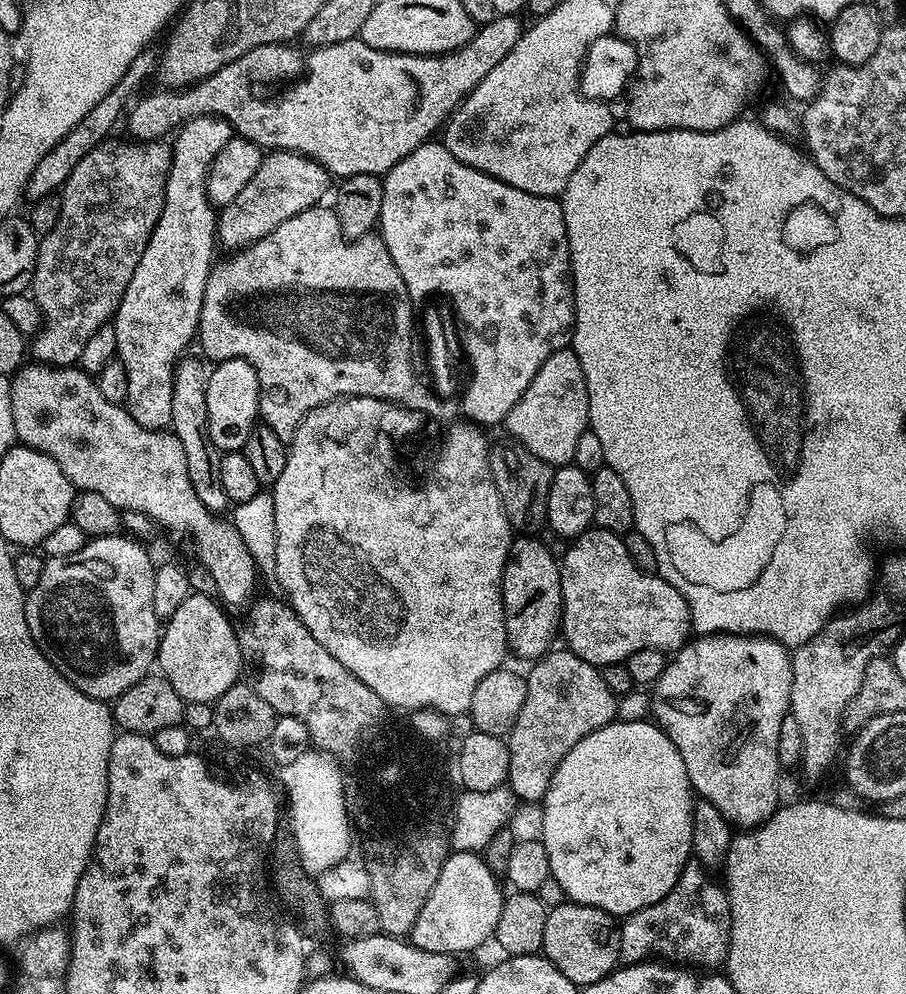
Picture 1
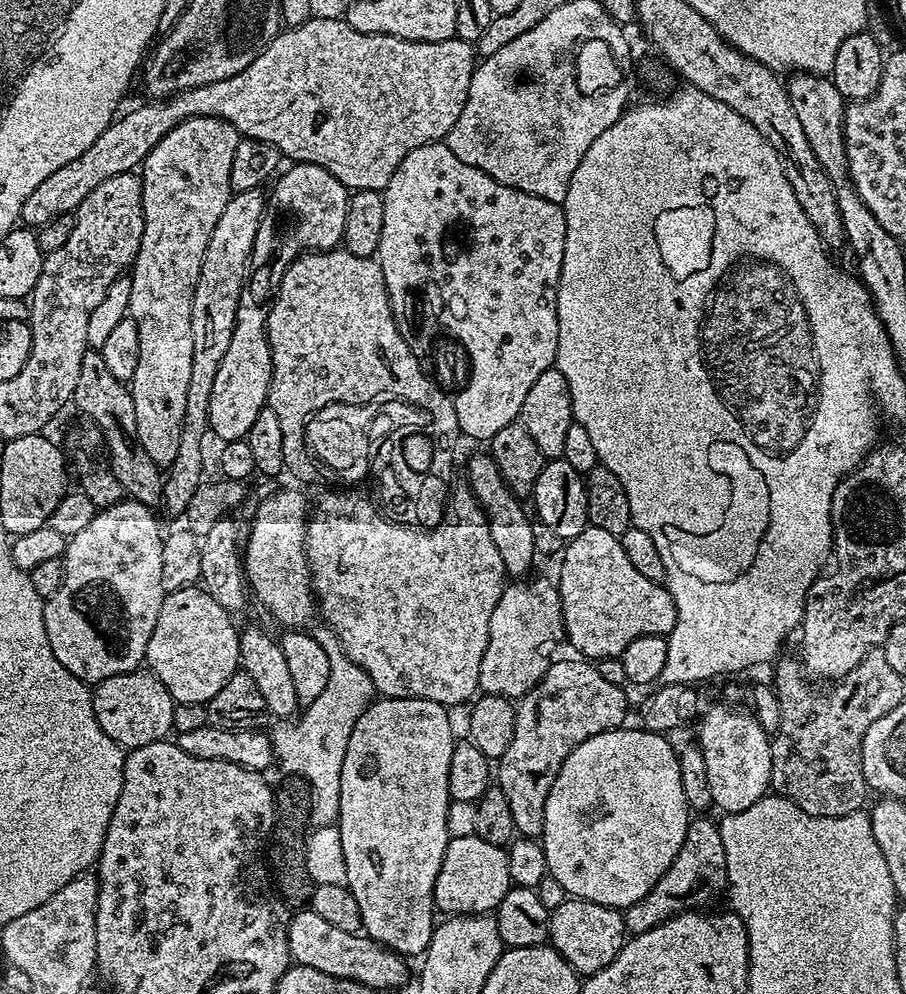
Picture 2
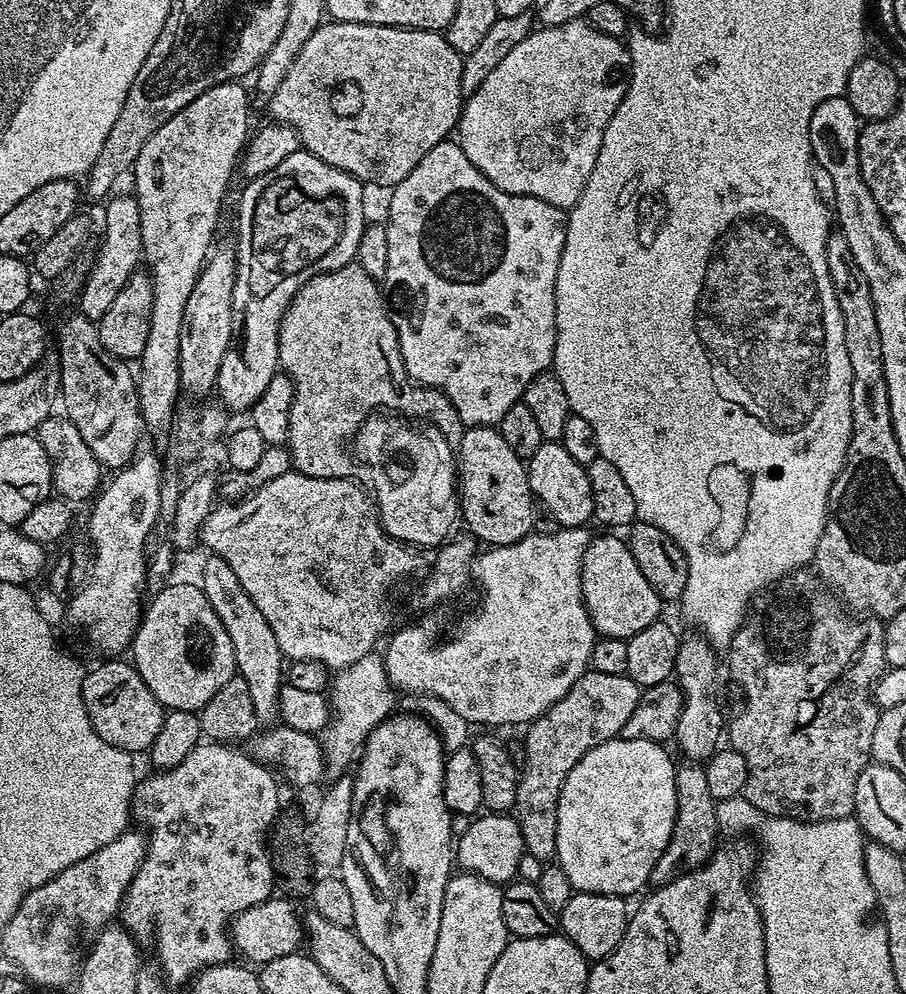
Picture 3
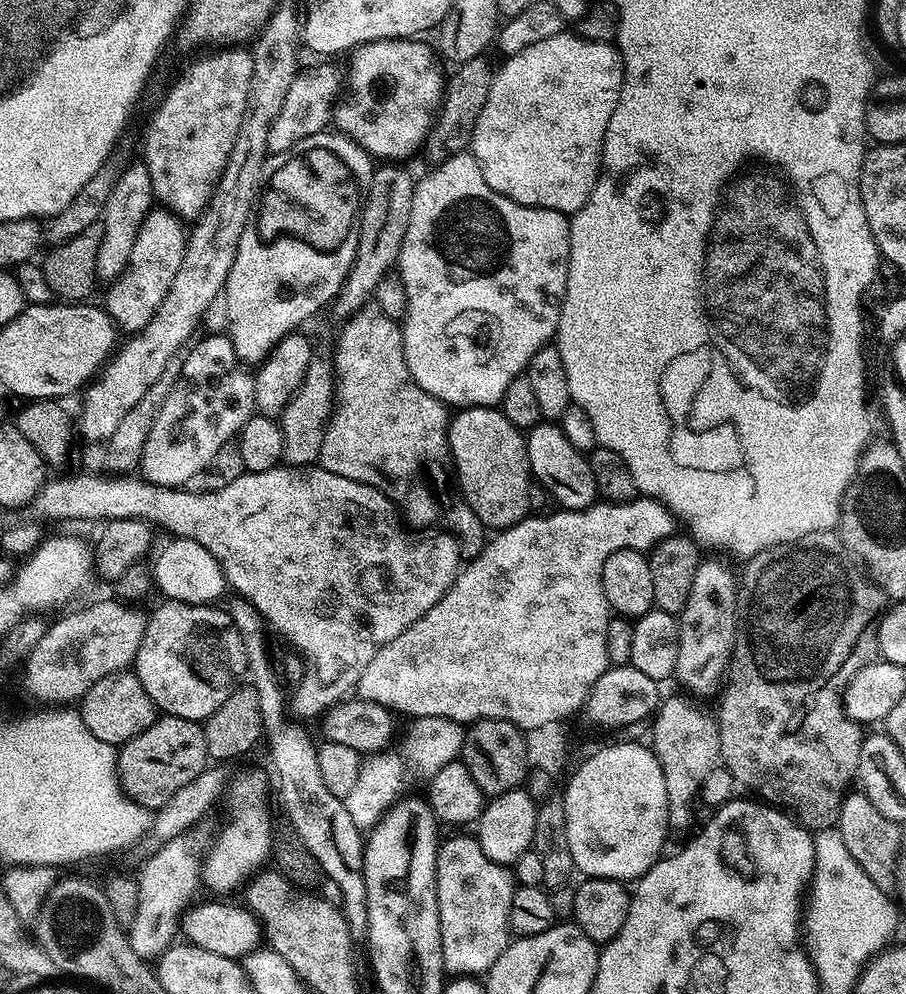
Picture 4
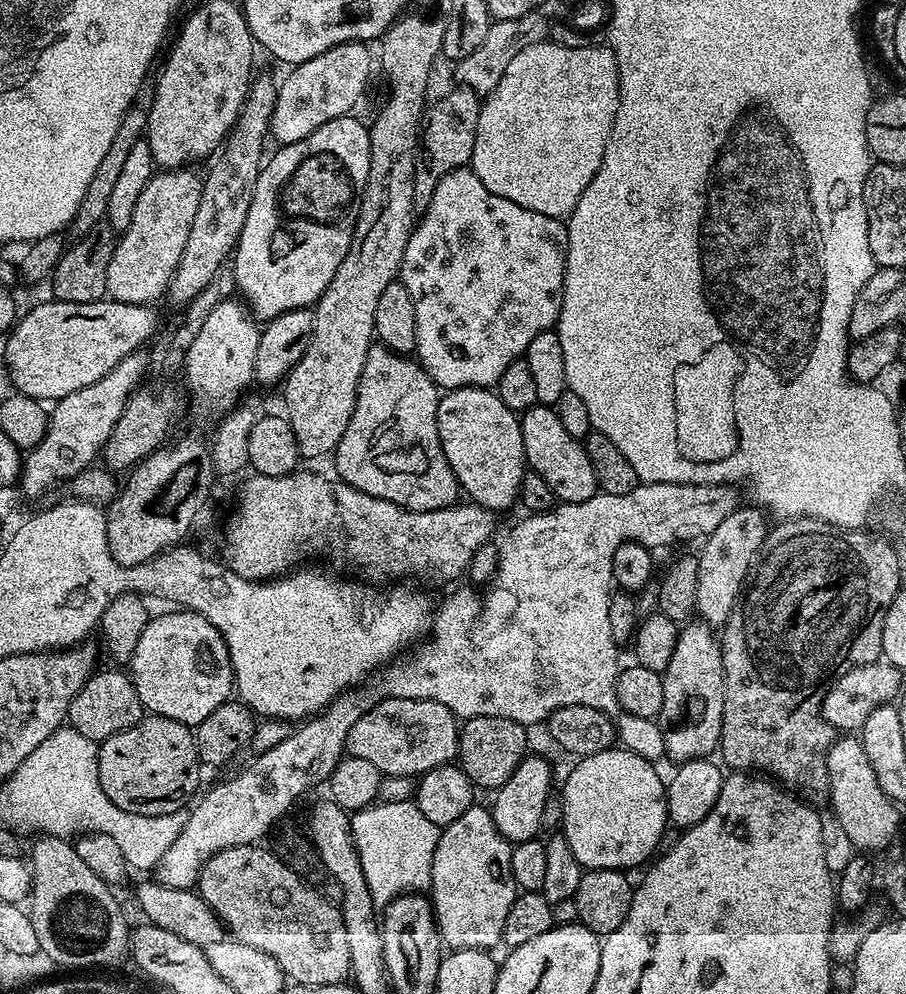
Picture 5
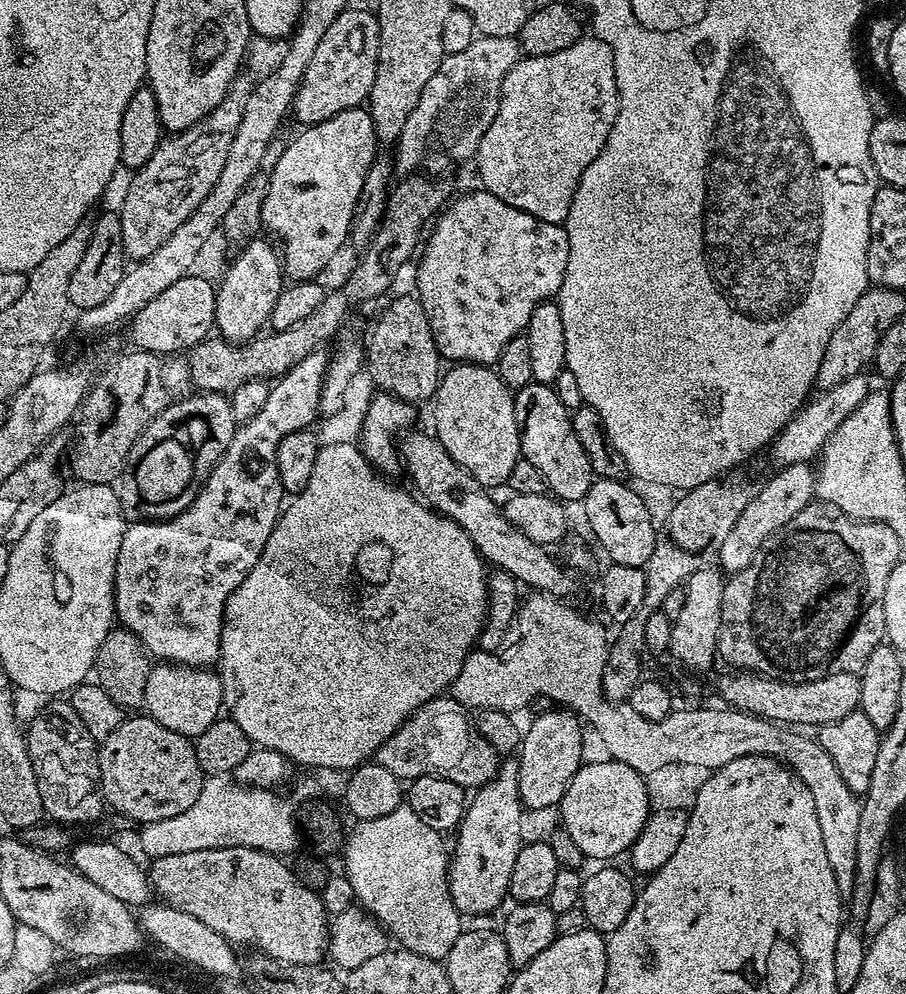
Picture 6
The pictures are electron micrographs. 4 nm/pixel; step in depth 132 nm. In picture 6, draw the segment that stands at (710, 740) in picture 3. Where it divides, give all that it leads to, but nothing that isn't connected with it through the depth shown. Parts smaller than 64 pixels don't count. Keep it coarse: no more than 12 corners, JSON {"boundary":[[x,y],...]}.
{"boundary":[[811,463],[781,468],[734,522],[718,564],[746,570],[816,496]]}

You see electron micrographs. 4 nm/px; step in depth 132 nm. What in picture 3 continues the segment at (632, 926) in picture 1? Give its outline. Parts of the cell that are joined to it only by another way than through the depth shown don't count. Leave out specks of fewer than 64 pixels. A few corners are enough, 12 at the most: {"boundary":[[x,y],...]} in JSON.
{"boundary":[[704,768],[676,769],[674,830],[651,883],[674,882],[712,859],[718,801]]}

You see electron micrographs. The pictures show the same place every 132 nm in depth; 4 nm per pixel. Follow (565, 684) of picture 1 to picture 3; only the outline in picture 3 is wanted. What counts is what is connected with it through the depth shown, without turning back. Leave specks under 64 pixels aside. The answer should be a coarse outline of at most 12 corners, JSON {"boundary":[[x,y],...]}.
{"boundary":[[583,672],[527,725],[514,815],[527,855],[558,846],[558,798],[621,735],[642,689]]}

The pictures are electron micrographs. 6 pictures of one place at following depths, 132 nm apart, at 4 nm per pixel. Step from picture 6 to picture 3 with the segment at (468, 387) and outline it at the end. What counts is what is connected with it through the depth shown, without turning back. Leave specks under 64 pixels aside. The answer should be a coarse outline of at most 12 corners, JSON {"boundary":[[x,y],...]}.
{"boundary":[[499,427],[458,442],[459,515],[484,546],[532,532],[525,461]]}

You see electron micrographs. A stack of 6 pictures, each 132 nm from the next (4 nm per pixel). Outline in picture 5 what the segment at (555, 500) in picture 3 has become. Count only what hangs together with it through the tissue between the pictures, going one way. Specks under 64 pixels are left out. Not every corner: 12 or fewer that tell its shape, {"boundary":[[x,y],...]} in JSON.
{"boundary":[[555,407],[520,416],[527,467],[557,501],[577,504],[598,485],[588,449]]}

